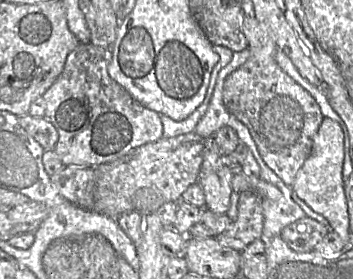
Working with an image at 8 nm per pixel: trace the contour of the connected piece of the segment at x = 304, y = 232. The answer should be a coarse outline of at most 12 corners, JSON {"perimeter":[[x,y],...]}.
{"perimeter":[[310,217],[280,237],[296,252],[313,251],[329,229]]}

